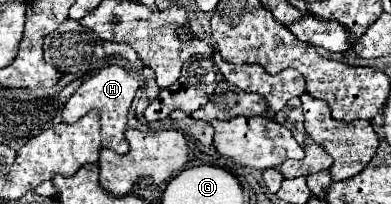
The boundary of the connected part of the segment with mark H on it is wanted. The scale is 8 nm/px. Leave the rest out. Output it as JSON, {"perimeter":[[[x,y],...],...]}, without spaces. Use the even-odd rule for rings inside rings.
{"perimeter":[[[109,65],[101,69],[97,75],[87,79],[65,103],[63,107],[63,121],[65,123],[75,123],[83,113],[89,109],[99,109],[101,113],[101,145],[107,149],[113,149],[117,153],[127,153],[129,143],[125,139],[125,123],[127,123],[127,111],[131,107],[131,101],[135,97],[135,91],[139,87],[139,81],[131,77],[123,67],[119,65]]]}

